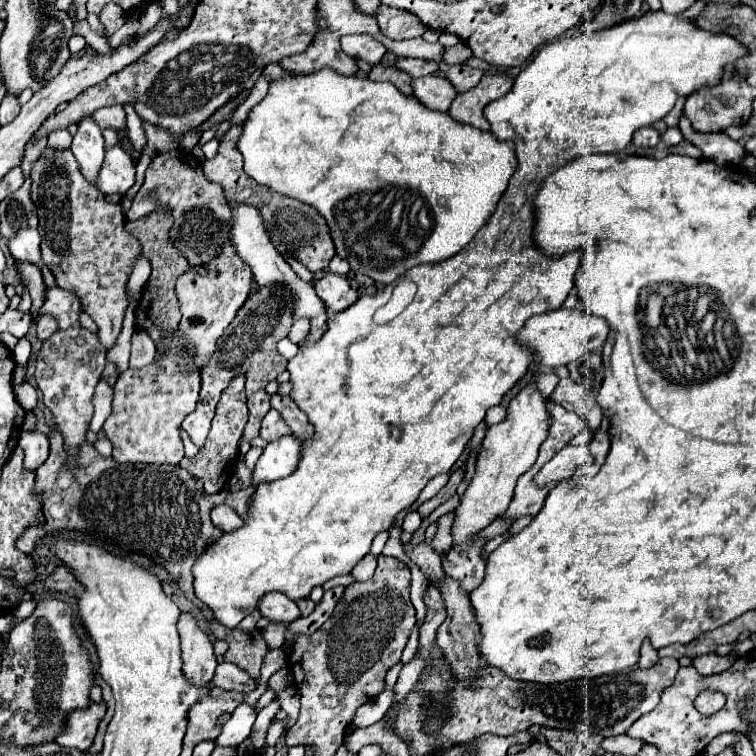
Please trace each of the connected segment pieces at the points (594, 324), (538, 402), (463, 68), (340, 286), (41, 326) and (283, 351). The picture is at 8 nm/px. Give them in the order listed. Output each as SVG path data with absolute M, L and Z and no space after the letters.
M558 308L552 312L544 312L540 316L532 316L526 326L518 332L518 340L530 346L536 354L534 364L540 368L554 368L562 364L570 364L574 360L582 360L588 352L600 352L606 344L610 326L604 318L590 314L586 308Z
M528 380L526 386L514 396L514 400L510 400L506 418L500 424L488 428L482 444L484 450L476 460L476 474L456 508L456 522L452 526L454 546L466 542L472 534L480 532L502 512L506 512L518 478L532 466L538 456L538 448L550 430L550 412L546 410L546 402L548 398L538 392L534 380Z
M440 64L440 70L446 74L446 78L454 84L454 88L458 92L466 92L472 86L476 86L480 82L480 78L486 74L484 70L476 70L470 68L466 64L458 64L458 66L450 66L450 64Z
M326 272L324 278L320 278L316 284L316 294L326 302L330 312L342 312L350 308L358 300L358 292L350 288L350 282L342 274Z
M42 314L38 318L38 338L46 340L46 338L50 338L50 334L54 334L54 330L58 330L56 318L50 314Z
M285 337L277 343L277 350L281 356L290 360L298 353L299 346Z

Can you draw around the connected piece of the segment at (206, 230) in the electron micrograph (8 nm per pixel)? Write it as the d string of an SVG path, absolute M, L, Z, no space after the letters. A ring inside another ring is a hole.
M184 150L158 154L150 162L146 180L132 200L132 208L128 210L126 220L140 220L146 214L152 214L156 208L168 208L172 214L174 224L170 228L170 238L176 250L194 266L206 266L212 262L212 258L218 256L218 250L222 250L226 242L232 242L230 226L234 224L234 216L224 190L218 184L208 182L202 172L202 162Z

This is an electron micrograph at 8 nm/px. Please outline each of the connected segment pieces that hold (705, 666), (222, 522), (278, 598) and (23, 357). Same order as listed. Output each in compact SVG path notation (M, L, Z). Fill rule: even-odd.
M704 654L704 656L696 656L694 658L694 668L702 674L702 676L708 676L708 674L716 674L716 672L722 672L726 668L730 668L734 664L736 656L730 654L730 656L716 656L716 654Z
M216 506L212 510L212 522L216 528L220 528L222 532L232 532L232 530L238 530L244 526L244 518L236 514L234 508L230 506Z
M278 592L266 594L266 598L262 598L258 608L262 616L266 616L272 622L292 622L300 616L296 602L286 598L286 594L278 594Z
M22 336L22 338L18 340L16 348L12 350L12 356L14 356L16 362L26 362L26 360L28 360L28 356L30 356L30 342L28 342L26 336Z

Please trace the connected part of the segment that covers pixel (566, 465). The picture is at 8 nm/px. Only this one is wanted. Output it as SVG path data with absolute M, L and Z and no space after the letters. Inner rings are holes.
M564 446L550 462L542 466L542 470L534 476L534 482L538 486L548 486L556 480L570 478L574 476L576 468L580 468L586 462L588 464L592 462L592 454L588 446Z

